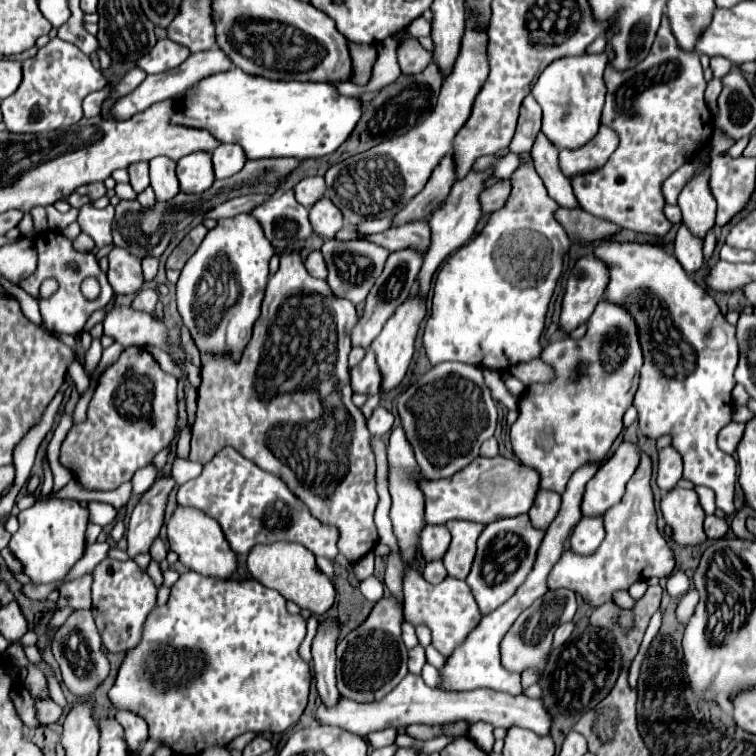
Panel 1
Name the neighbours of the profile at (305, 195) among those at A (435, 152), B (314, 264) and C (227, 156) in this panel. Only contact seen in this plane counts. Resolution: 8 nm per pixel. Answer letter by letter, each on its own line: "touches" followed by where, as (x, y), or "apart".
A: touches (325, 185)
B: apart
C: apart

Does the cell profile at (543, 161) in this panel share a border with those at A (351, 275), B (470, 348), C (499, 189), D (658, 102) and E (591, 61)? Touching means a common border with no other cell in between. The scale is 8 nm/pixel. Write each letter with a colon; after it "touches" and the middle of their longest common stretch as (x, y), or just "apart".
A: apart
B: touches (542, 181)
C: apart
D: touches (574, 194)
E: touches (550, 141)

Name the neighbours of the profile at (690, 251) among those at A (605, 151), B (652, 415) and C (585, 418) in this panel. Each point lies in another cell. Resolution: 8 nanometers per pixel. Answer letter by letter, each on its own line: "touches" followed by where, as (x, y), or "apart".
A: apart
B: touches (680, 263)
C: apart

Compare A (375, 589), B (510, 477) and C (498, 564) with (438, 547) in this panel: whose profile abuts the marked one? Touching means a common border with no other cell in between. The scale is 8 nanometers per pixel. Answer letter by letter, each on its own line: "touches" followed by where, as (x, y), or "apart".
A: apart
B: touches (434, 524)
C: apart

